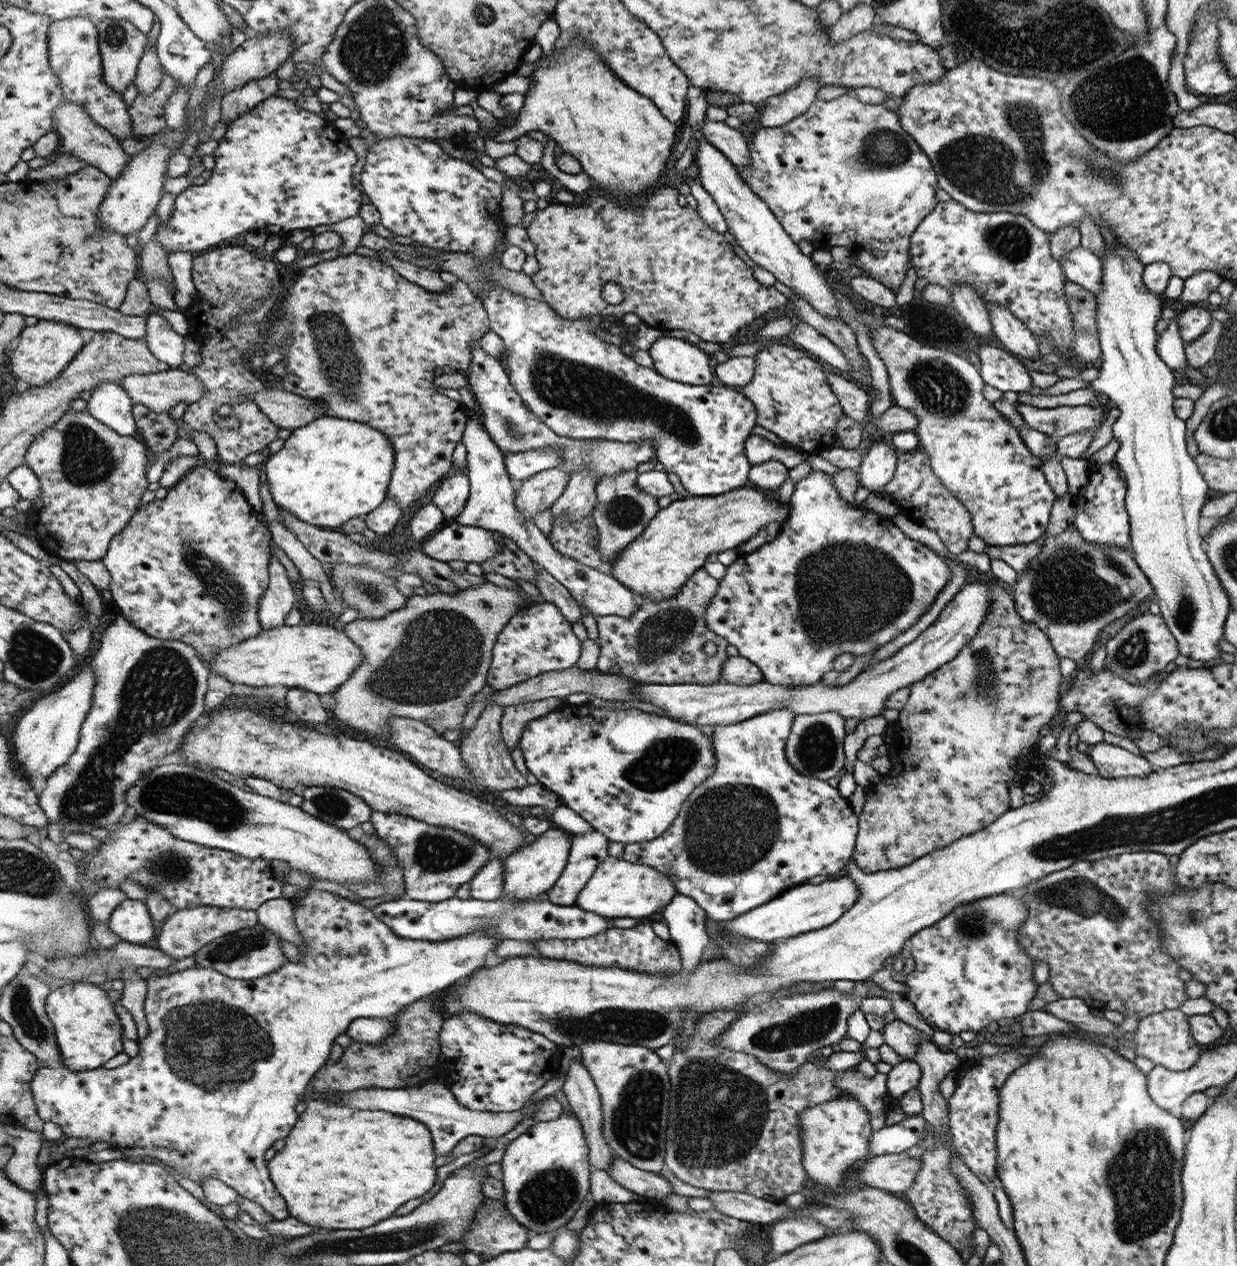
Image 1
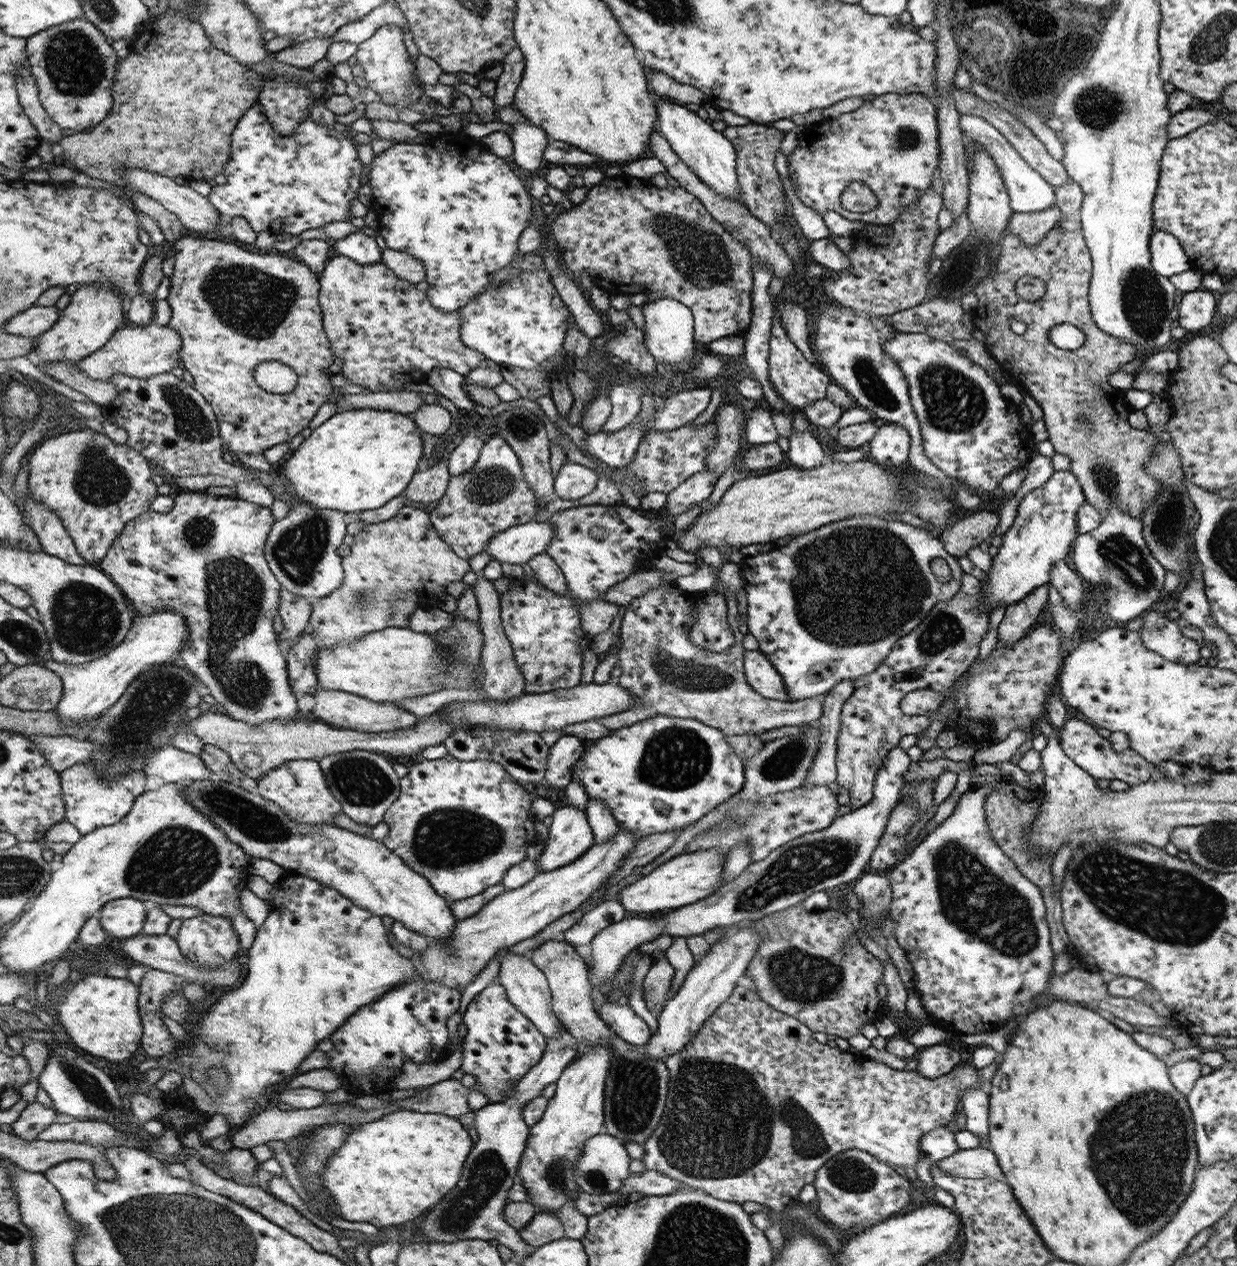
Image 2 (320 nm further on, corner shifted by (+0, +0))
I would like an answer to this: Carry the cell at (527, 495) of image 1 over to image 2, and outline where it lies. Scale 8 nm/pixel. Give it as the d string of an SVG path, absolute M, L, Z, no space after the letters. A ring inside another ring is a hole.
M566 463L553 482L554 493L564 500L584 498L596 488L599 477L596 471L585 465Z

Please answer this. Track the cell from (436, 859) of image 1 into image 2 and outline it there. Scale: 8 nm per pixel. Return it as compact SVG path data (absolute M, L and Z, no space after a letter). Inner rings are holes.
M450 753L438 760L424 760L416 763L409 768L409 774L405 778L400 779L400 794L384 815L383 822L388 824L390 831L382 842L413 867L415 871L418 871L418 874L425 875L438 894L442 894L450 902L476 896L484 892L487 888L490 888L490 886L502 883L503 878L506 877L507 870L513 868L515 864L524 861L524 858L527 857L527 850L529 850L530 844L536 842L534 816L530 814L530 806L532 806L532 798L534 796L522 786L522 783L518 783L513 778L510 778L510 774L504 769L497 762L485 760L463 761L462 759L454 758L454 755Z

